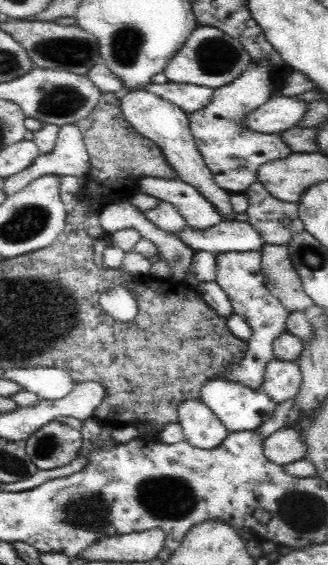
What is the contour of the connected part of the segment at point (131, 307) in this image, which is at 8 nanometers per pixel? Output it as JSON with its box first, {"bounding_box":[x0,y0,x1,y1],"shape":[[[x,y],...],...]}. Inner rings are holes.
{"bounding_box":[99,276,139,321],"shape":[[[128,276],[130,284],[115,286],[109,292],[105,292],[99,298],[99,306],[103,313],[109,314],[117,321],[131,321],[139,313],[138,302],[135,299],[132,288],[133,276]]]}

